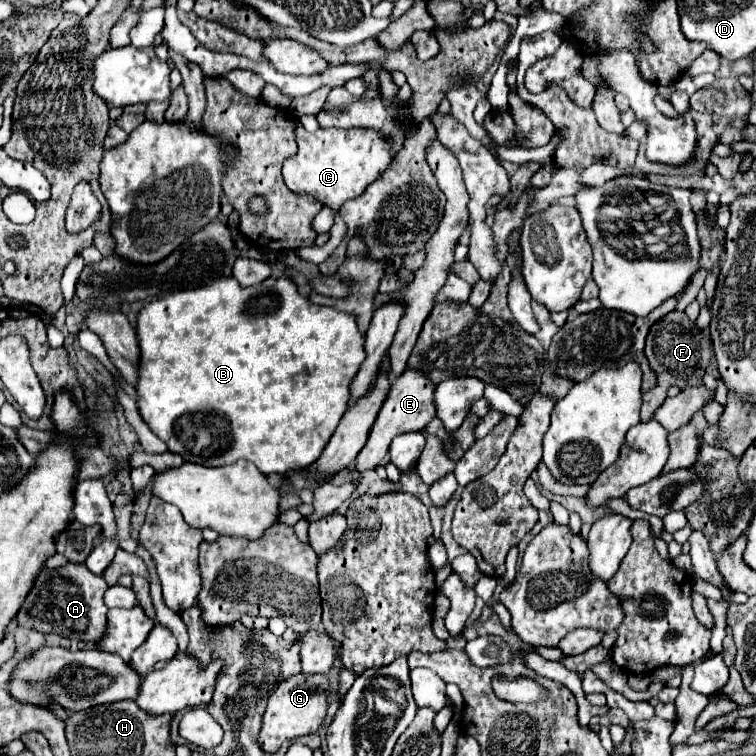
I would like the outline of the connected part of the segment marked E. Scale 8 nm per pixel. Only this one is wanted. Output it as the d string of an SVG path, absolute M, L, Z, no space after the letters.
M410 368L396 376L390 384L388 396L376 416L374 426L370 428L368 434L368 442L366 446L360 450L354 468L350 472L364 472L364 470L374 470L380 460L388 454L388 444L392 442L394 436L404 434L404 432L414 432L416 428L424 428L432 418L436 416L436 408L434 408L434 388L432 384L428 384L428 380L424 380L424 376L420 376L420 372L412 372Z

